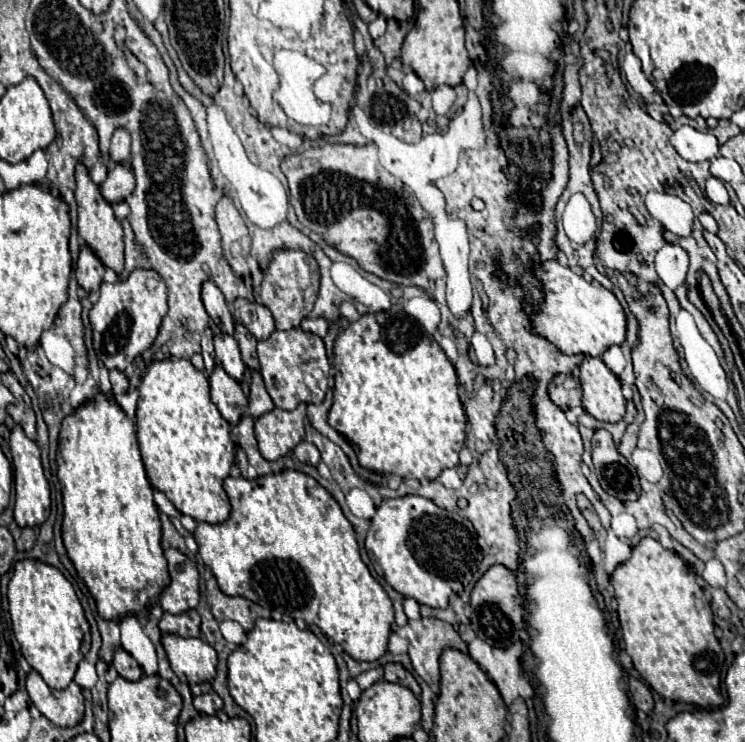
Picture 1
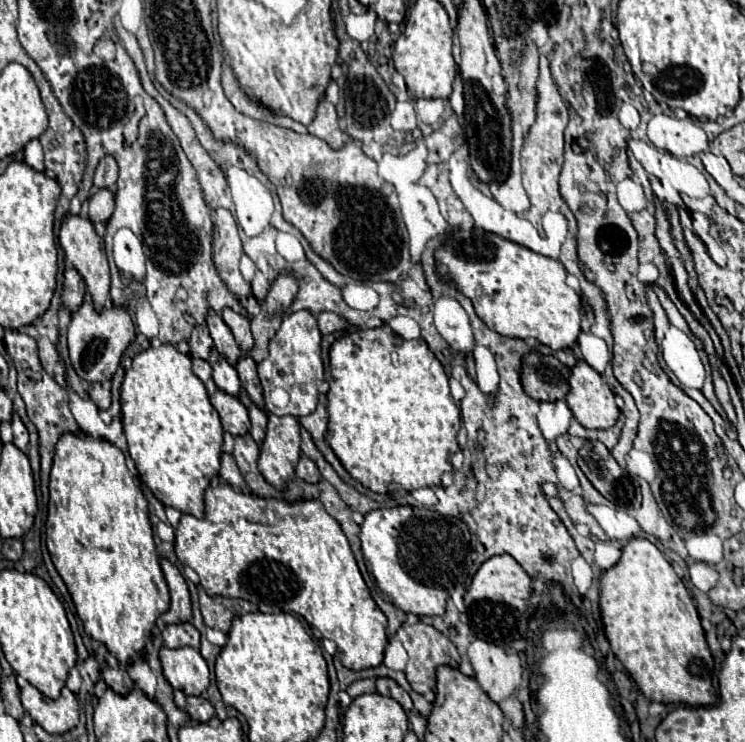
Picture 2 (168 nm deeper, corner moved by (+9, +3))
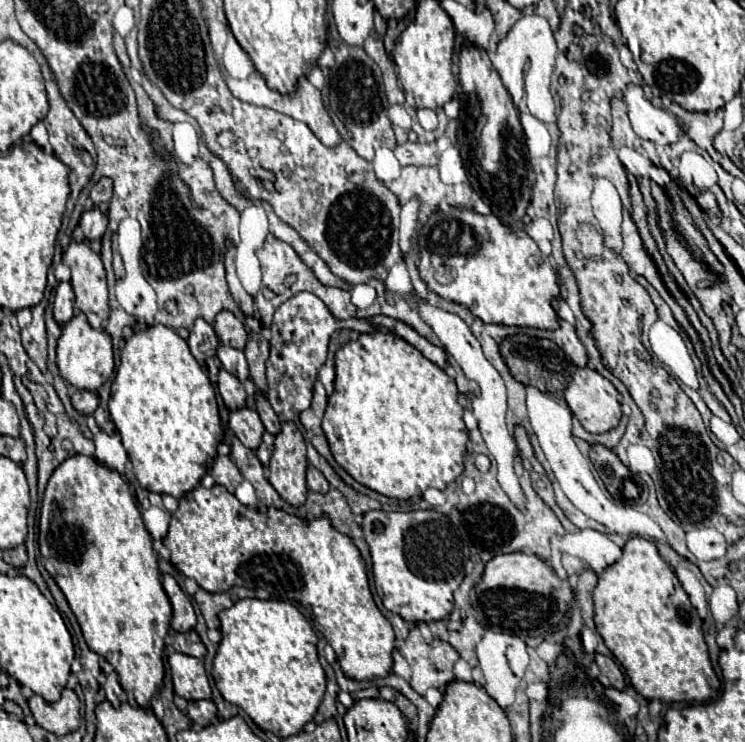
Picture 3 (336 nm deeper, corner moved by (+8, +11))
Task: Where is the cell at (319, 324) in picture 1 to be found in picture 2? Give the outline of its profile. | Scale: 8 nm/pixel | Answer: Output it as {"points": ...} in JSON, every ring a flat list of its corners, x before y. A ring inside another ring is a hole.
{"points":[[321,312,317,315,317,321,319,325,320,332,323,335,335,333,339,329,345,329,347,323,345,319,341,319,339,315,335,315,333,312]]}

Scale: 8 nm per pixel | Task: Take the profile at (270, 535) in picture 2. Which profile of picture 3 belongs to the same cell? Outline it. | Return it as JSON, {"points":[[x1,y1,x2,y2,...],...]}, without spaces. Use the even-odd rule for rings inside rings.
{"points":[[198,485,180,499,178,509,170,517,170,527,162,543,170,549,170,561,174,563,174,567,186,577,194,579,208,593,222,593,230,587,262,587,274,599,298,601,300,605,304,605,324,627,322,633,326,641,334,647,340,669,346,677,354,681,370,681,374,677,386,677,392,671,392,625,380,613,372,599,364,561,356,545,350,541,350,537,338,533,332,527,330,519,322,517,314,521,300,521,294,515,280,513,278,509,254,513,222,485,214,485,212,489,204,489,202,485]]}

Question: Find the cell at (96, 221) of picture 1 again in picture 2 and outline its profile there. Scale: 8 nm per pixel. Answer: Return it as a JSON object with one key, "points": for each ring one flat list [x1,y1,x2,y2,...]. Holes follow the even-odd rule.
{"points":[[67,213,61,223,59,243,65,249,65,259,83,275,85,285,87,285,87,293,91,295,95,309,101,309,105,305,105,299,109,293,111,275,109,275,109,263,107,263,107,253,105,253,105,241,97,235,91,219,83,217,83,215]]}

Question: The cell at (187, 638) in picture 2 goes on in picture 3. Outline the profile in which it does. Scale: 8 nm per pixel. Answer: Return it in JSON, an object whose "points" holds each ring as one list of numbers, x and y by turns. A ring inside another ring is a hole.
{"points":[[192,631,192,633,174,633,172,635,172,647,178,651,178,653,184,653,184,655,192,655,196,659,202,659,206,655,206,647,204,643,200,641,198,633]]}

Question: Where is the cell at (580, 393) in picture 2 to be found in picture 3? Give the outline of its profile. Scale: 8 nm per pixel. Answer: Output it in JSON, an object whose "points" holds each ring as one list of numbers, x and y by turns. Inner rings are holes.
{"points":[[582,367,582,369,574,371,572,381,568,383,568,387,564,391,564,399,570,407,570,411,574,413,574,417,590,433,606,433,606,431,612,431,620,423,622,407,618,403,616,387,608,379,604,379,600,373,588,369,588,367]]}

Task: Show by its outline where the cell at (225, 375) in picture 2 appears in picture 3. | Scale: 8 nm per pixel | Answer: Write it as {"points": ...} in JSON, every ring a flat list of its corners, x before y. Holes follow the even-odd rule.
{"points":[[226,369,220,371,218,375,218,391,222,395,224,405,234,411,240,407,246,407,246,391,244,385,240,381,236,381,236,377,232,377]]}

